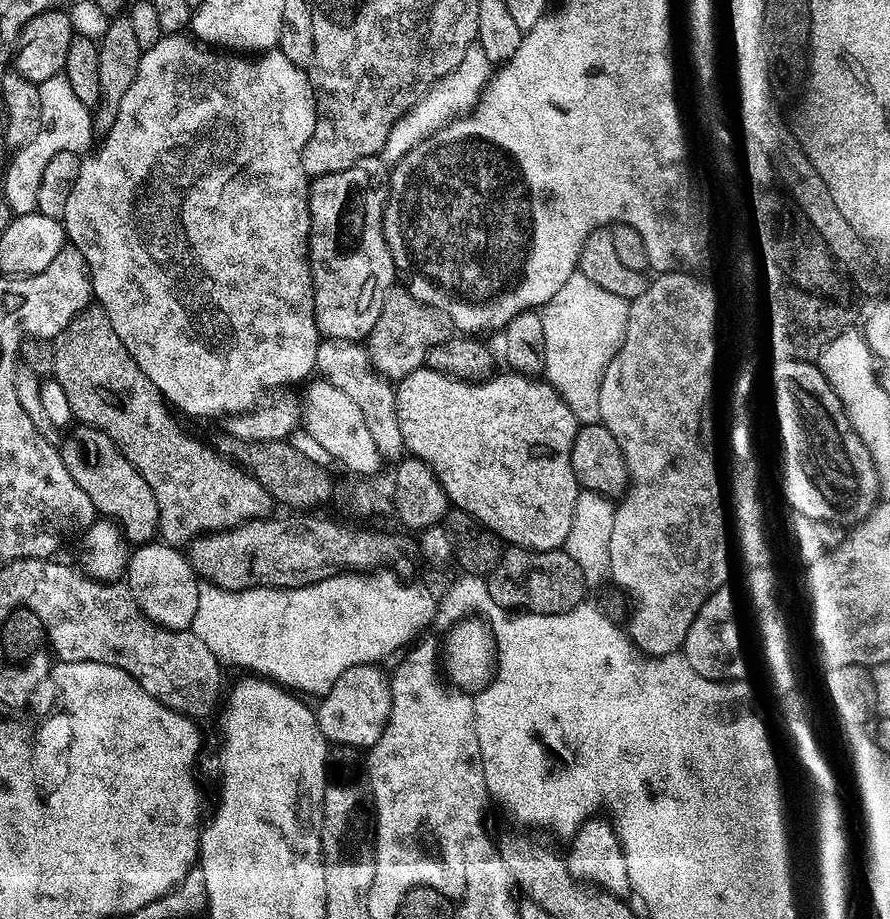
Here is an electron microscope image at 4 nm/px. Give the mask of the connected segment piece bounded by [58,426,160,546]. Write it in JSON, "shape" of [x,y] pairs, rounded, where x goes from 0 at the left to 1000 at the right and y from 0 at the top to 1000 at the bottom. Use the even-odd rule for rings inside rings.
{"shape":[[[85,464],[73,474],[76,476],[73,477],[72,484],[66,484],[65,487],[70,503],[79,520],[83,520],[83,524],[88,524],[88,529],[97,533],[97,542],[101,542],[109,558],[134,571],[145,593],[156,594],[174,589],[180,573],[178,546],[160,518],[108,466]]]}

